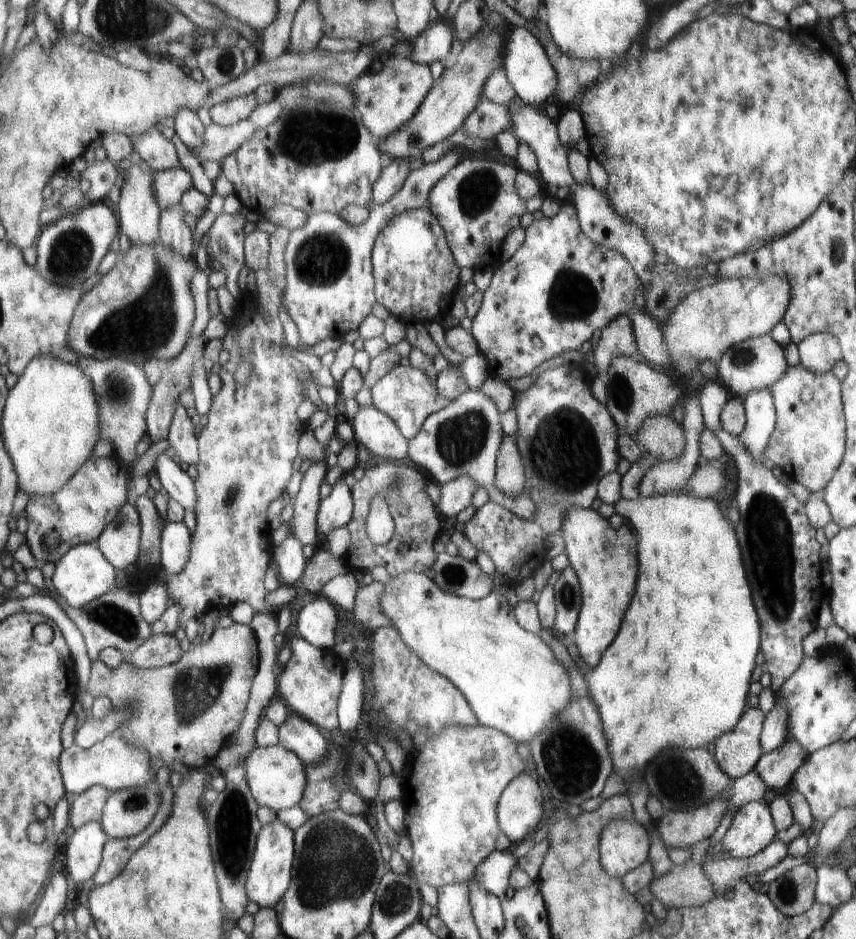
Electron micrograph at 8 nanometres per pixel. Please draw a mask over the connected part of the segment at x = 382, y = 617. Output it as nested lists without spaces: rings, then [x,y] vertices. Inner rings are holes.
[[[373,581],[369,585],[360,587],[355,594],[355,603],[351,610],[356,619],[373,631],[380,627],[392,626],[391,620],[383,613],[380,606],[383,588],[384,584],[380,581]]]

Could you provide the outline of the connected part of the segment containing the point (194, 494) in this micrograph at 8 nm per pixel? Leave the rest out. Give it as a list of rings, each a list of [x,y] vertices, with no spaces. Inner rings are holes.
[[[163,452],[156,461],[156,472],[163,482],[164,488],[171,494],[171,498],[182,503],[187,510],[194,510],[197,514],[199,492],[197,480],[194,480],[180,463]]]

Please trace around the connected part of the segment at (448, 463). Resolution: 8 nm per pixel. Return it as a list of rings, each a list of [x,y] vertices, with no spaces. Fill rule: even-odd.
[[[480,390],[466,391],[452,400],[448,407],[430,415],[418,434],[410,439],[410,462],[430,474],[438,485],[450,483],[458,477],[472,477],[477,482],[477,488],[487,488],[490,501],[510,509],[524,520],[531,521],[536,517],[537,508],[528,494],[511,499],[494,486],[496,454],[500,452],[502,436],[504,433],[495,402]]]

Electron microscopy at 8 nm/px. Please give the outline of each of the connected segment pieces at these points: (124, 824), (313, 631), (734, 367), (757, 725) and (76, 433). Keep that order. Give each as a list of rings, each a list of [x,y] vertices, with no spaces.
[[[154,779],[143,787],[112,792],[101,820],[109,836],[127,839],[142,834],[162,806],[161,788]]]
[[[326,597],[307,599],[296,622],[297,632],[306,642],[318,650],[332,649],[336,636],[336,612]]]
[[[772,335],[754,337],[729,348],[717,364],[718,380],[731,395],[743,398],[749,392],[768,389],[778,383],[790,368],[786,350],[772,339]]]
[[[750,707],[738,724],[716,740],[714,756],[722,772],[731,779],[747,775],[760,762],[764,750],[761,748],[761,732],[766,714],[758,707]]]
[[[42,354],[42,356],[37,357],[29,364],[25,374],[20,377],[18,384],[11,390],[2,426],[1,435],[19,474],[19,490],[27,493],[31,499],[37,496],[48,496],[60,492],[63,488],[69,486],[73,478],[81,471],[81,468],[84,468],[85,464],[94,457],[96,447],[103,439],[101,435],[101,408],[93,380],[76,363],[70,364],[66,361],[61,361],[59,358]]]

